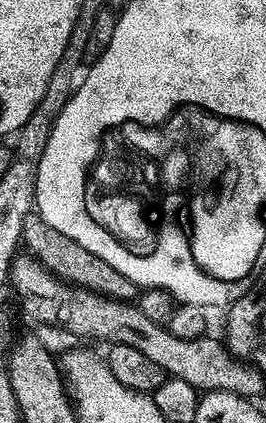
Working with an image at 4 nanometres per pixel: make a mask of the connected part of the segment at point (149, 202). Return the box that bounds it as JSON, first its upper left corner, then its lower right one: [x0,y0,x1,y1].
[83,121,165,255]

